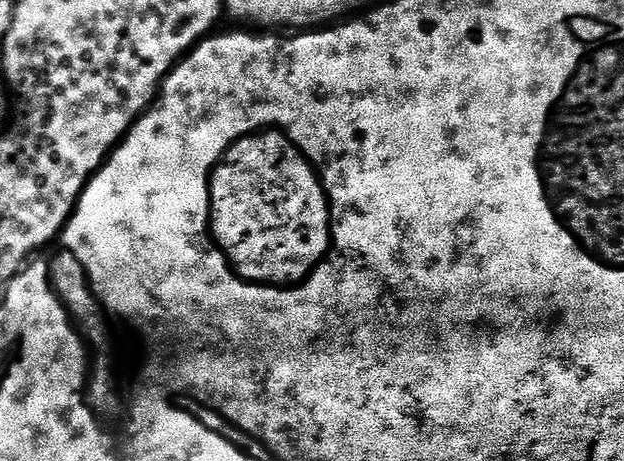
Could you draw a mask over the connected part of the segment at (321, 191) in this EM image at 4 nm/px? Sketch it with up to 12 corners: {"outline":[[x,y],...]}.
{"outline":[[284,131],[237,139],[210,225],[251,283],[326,258],[330,200]]}

